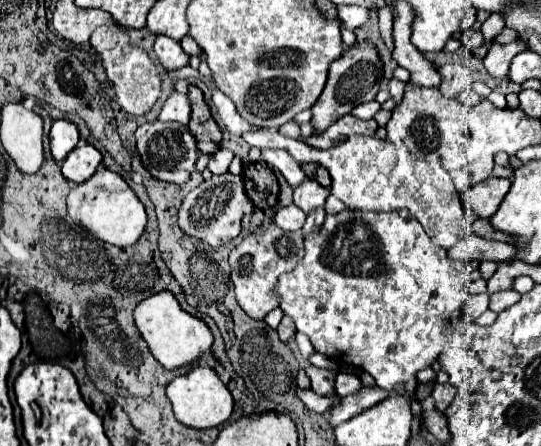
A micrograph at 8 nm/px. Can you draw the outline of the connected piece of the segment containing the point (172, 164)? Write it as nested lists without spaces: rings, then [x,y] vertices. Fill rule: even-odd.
[[[145,122],[143,126],[137,128],[135,132],[137,140],[137,150],[141,156],[143,166],[153,174],[157,180],[173,182],[173,184],[185,184],[195,170],[195,162],[199,158],[197,150],[197,140],[189,132],[185,124],[179,122]]]

